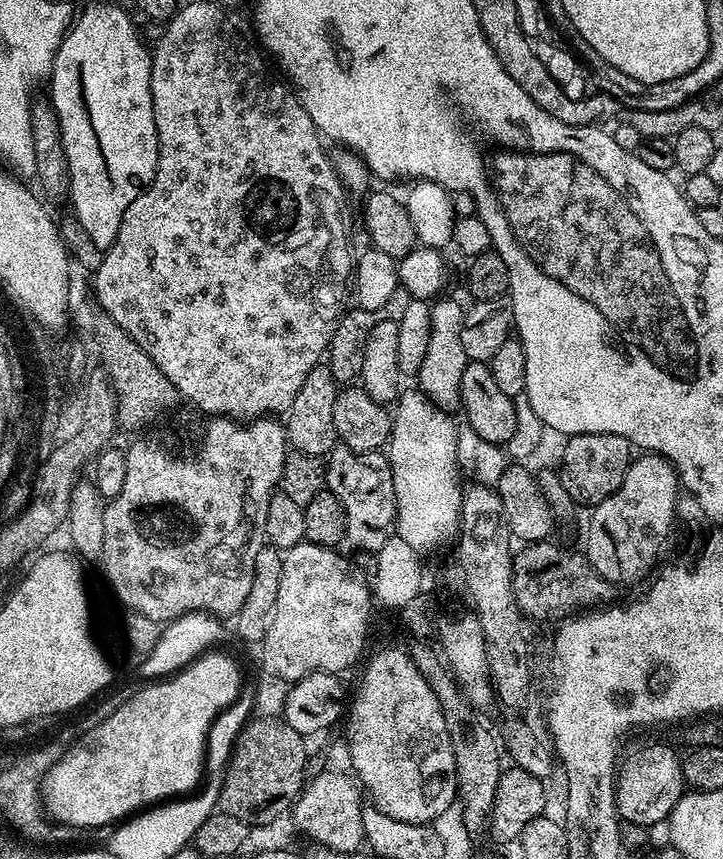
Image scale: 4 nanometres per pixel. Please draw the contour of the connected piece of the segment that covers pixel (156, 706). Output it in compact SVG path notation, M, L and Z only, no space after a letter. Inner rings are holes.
M209 650L203 656L199 656L192 663L180 669L179 672L167 677L157 679L155 682L148 682L133 694L129 700L124 700L101 724L96 724L72 749L65 751L61 758L53 768L44 775L42 781L42 807L51 819L58 824L69 824L74 829L83 830L83 828L100 828L103 824L115 825L117 822L123 821L125 818L131 817L133 814L139 813L141 810L147 809L149 806L155 805L157 802L168 802L173 798L183 797L185 794L191 793L192 787L196 783L201 783L202 769L205 767L205 740L208 732L211 730L211 724L215 722L215 718L224 708L230 707L242 693L240 687L240 668L228 656L223 656L220 650Z

